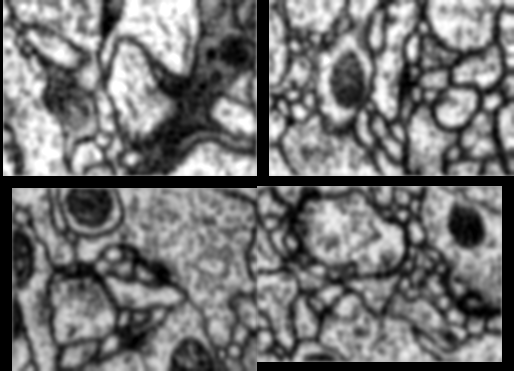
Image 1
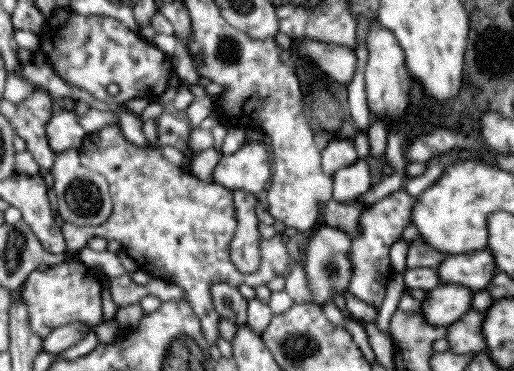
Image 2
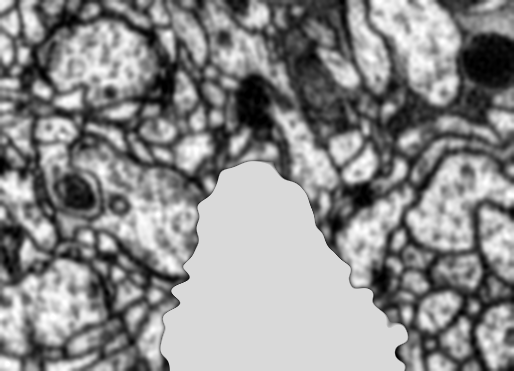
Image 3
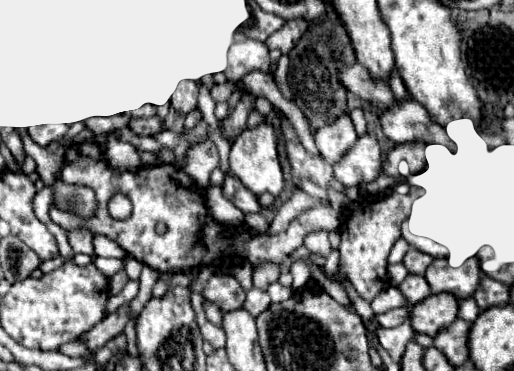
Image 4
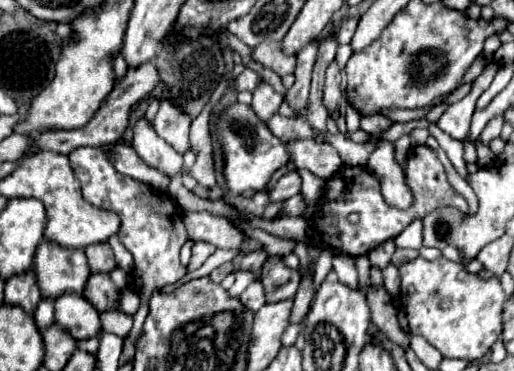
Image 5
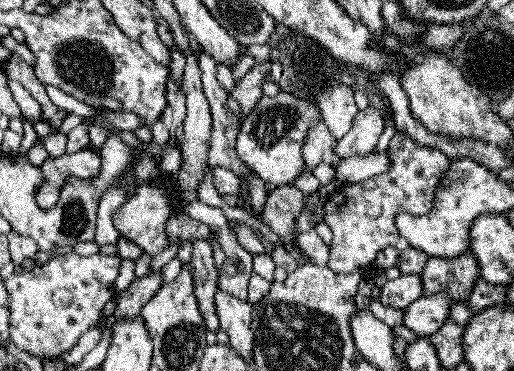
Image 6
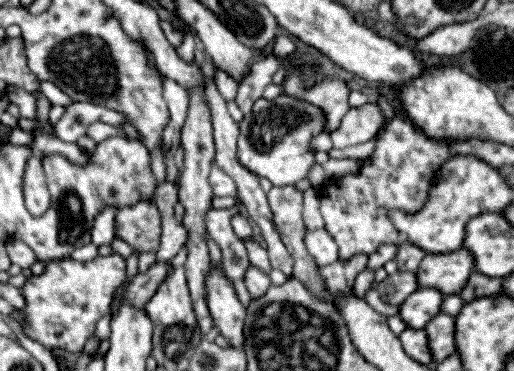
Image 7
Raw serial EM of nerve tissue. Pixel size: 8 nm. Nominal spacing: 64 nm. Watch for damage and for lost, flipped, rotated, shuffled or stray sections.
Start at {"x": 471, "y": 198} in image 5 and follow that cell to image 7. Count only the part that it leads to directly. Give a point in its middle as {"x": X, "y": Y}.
{"x": 72, "y": 127}

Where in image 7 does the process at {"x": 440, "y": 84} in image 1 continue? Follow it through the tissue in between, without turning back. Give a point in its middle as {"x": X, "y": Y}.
{"x": 395, "y": 289}

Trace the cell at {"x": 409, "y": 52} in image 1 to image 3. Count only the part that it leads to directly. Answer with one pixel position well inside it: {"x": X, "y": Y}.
{"x": 395, "y": 267}

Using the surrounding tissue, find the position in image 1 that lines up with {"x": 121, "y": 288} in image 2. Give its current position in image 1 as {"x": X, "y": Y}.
{"x": 134, "y": 294}

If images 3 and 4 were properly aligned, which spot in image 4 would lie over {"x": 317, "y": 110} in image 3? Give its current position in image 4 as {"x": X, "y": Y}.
{"x": 308, "y": 111}

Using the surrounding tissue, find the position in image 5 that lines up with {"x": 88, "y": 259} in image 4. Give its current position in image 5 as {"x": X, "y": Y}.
{"x": 426, "y": 256}

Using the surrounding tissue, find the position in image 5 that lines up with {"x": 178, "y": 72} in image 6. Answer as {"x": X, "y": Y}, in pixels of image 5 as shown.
{"x": 332, "y": 73}

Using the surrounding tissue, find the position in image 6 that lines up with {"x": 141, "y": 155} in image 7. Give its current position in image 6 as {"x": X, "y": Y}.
{"x": 142, "y": 151}

